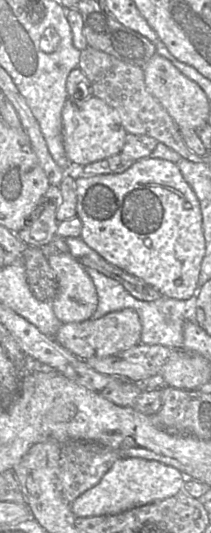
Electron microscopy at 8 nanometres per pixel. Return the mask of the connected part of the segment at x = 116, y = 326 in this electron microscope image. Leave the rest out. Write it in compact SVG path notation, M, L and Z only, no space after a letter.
M123 309L106 314L99 319L78 323L64 323L55 335L55 340L81 360L101 358L117 354L140 343L142 325L133 309Z

